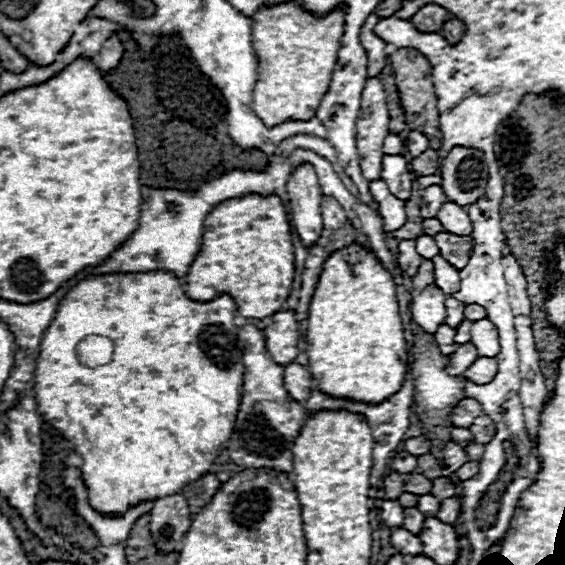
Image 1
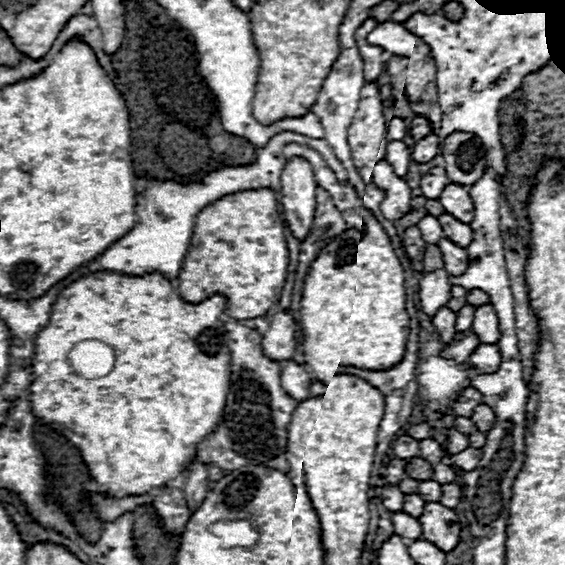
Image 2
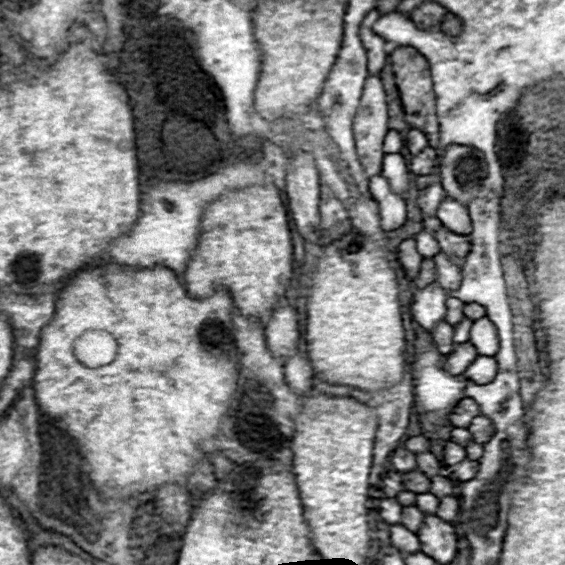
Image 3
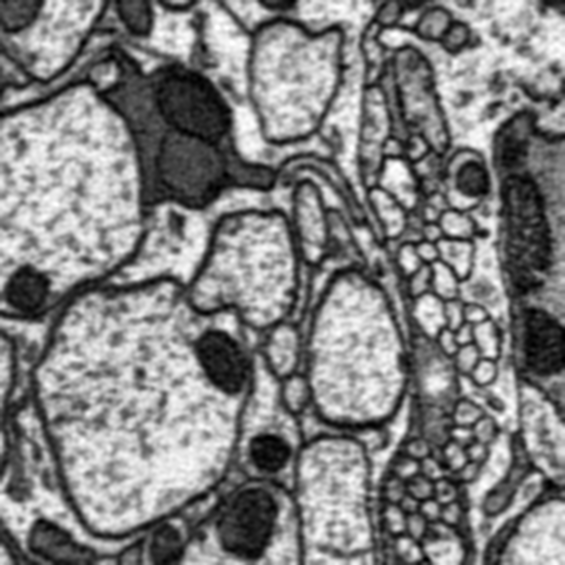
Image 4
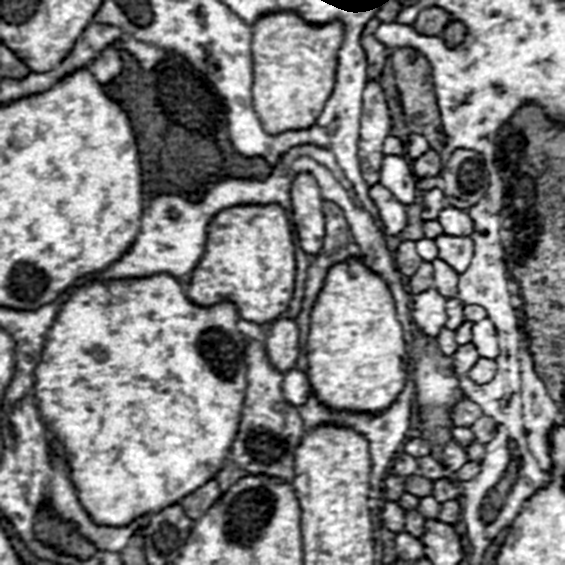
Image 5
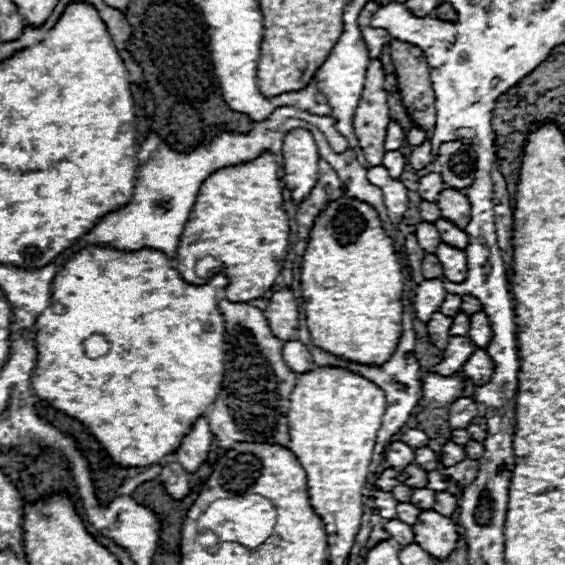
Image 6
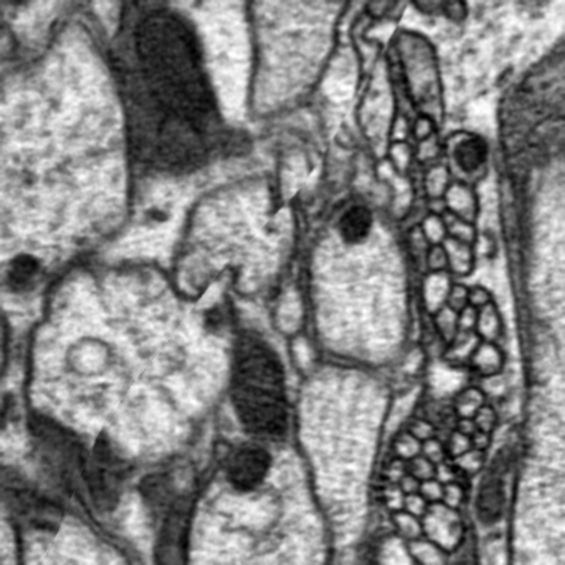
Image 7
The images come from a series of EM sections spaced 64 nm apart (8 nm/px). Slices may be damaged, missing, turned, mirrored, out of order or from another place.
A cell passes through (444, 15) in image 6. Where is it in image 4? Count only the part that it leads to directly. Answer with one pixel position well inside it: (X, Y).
(456, 36)

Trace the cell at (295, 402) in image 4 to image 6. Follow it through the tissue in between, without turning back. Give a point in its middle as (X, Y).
(298, 356)

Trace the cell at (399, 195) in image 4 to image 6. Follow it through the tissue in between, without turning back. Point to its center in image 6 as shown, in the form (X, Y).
(395, 161)

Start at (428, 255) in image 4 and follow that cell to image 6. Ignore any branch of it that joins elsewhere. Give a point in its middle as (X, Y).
(429, 241)

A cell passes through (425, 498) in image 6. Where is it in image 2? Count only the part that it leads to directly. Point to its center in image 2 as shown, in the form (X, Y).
(430, 492)

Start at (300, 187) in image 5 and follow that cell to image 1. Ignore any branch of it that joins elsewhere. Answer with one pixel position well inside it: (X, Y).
(304, 189)

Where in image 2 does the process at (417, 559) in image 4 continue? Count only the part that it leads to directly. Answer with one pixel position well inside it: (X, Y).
(407, 527)

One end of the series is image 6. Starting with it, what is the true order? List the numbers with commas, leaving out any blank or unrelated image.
6, 7, 2, 3, 1, 5, 4

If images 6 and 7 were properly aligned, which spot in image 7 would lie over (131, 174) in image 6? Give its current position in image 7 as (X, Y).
(125, 184)

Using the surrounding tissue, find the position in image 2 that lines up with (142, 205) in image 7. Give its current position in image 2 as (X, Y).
(145, 206)

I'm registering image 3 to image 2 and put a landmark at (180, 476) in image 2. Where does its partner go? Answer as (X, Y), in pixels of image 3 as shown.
(183, 465)

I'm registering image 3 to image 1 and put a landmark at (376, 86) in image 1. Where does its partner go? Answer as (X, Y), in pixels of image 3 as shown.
(376, 86)

